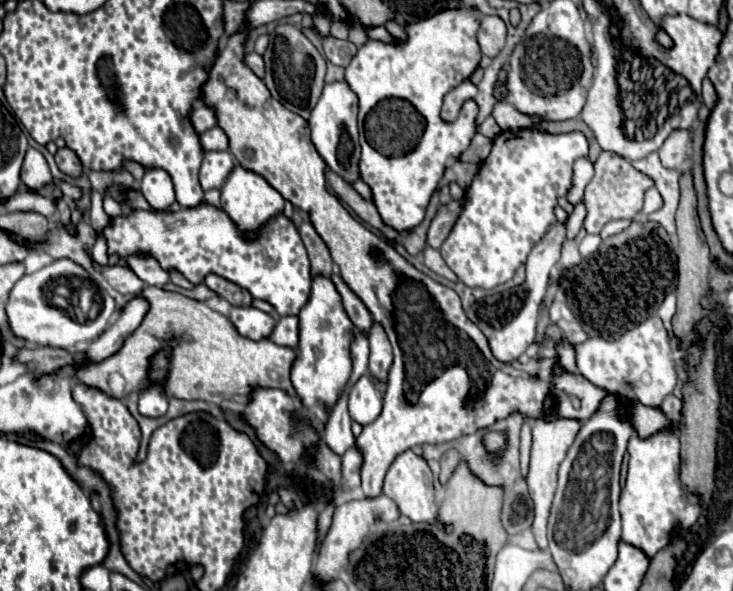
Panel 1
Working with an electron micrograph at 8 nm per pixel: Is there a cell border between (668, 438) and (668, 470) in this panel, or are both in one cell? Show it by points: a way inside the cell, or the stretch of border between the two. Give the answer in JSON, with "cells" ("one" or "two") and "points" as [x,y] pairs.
{"cells":"one","points":[[671,453]]}

